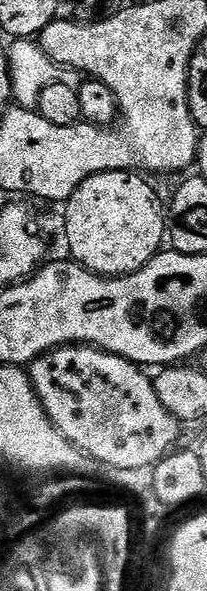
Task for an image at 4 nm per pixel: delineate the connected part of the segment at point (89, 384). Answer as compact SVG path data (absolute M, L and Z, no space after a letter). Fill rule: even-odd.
M68 345L39 355L30 363L29 374L33 389L53 425L77 450L98 463L126 471L151 469L176 450L181 424L167 412L165 405L161 405L152 376L140 364L130 363L125 357L100 351L97 347Z

